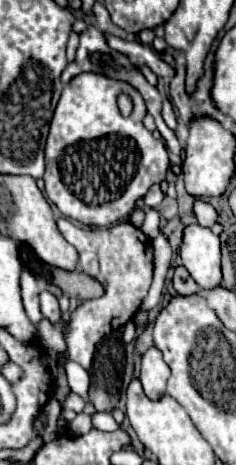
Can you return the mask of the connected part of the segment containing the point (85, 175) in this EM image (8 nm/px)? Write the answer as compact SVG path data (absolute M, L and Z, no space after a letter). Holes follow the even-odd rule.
M81 73L65 85L61 99L55 107L45 145L47 169L43 175L47 199L51 199L65 217L93 227L113 225L131 215L131 211L135 209L135 201L145 197L145 193L153 183L161 183L165 179L165 173L169 171L169 155L165 143L161 139L155 139L153 133L145 129L143 125L145 113L147 109L141 93L125 81L117 81L101 73ZM119 93L131 95L135 103L133 113L129 117L123 117L119 113L117 107Z

